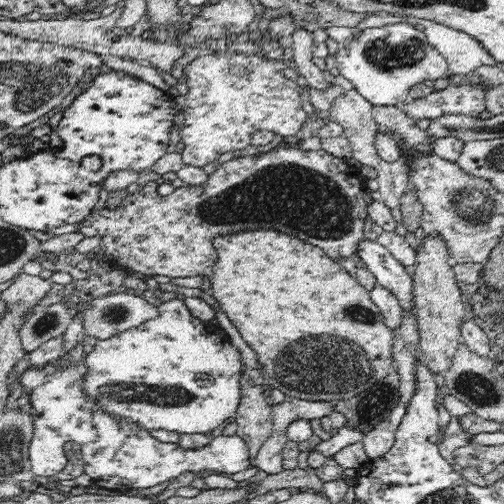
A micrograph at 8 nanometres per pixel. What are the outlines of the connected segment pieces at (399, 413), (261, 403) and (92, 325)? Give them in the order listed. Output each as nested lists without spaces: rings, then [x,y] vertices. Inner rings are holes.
[[[402,401],[392,410],[389,418],[378,424],[363,439],[364,451],[368,461],[374,461],[388,453],[395,441],[395,433],[405,416],[406,407]]]
[[[245,373],[242,374],[240,386],[241,400],[235,415],[236,435],[246,441],[252,458],[251,467],[255,467],[255,457],[273,430],[273,413],[262,386],[250,384]]]
[[[131,292],[116,293],[113,295],[103,295],[92,298],[84,303],[84,314],[82,314],[82,324],[85,334],[94,336],[98,340],[108,340],[120,332],[129,328],[136,328],[147,320],[152,320],[158,316],[156,306],[151,306],[142,297],[133,295]]]

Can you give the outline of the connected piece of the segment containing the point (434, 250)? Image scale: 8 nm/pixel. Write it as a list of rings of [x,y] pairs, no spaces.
[[[439,234],[426,235],[417,250],[413,278],[414,315],[419,328],[419,360],[433,374],[445,373],[452,366],[453,356],[461,346],[459,326],[463,308],[461,299],[463,293],[447,251],[447,243]]]

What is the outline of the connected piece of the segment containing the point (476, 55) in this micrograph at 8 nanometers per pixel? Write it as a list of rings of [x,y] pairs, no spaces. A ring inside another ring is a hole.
[[[412,16],[403,17],[402,20],[425,32],[429,44],[446,60],[449,66],[449,75],[472,74],[480,66],[496,66],[494,58],[482,47],[475,38],[452,30],[448,26],[420,20]]]

